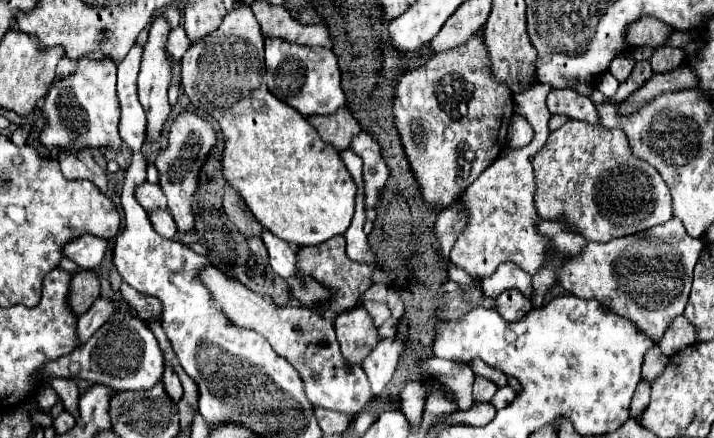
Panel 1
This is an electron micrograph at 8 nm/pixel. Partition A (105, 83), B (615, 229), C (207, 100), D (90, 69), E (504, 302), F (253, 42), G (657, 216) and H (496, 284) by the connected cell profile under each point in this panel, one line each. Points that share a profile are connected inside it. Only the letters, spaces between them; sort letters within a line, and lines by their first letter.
A D
B G
C F
E
H

